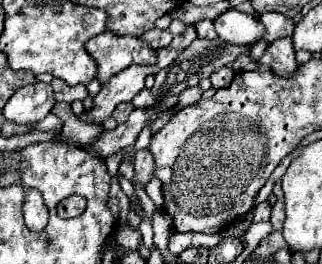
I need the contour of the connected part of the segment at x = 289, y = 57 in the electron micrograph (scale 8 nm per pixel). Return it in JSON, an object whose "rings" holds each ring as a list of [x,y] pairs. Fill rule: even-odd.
{"rings":[[[280,39],[268,45],[266,53],[258,59],[258,65],[268,67],[272,73],[280,77],[292,77],[298,69],[298,63],[294,59],[294,49],[292,49],[292,39]]]}

